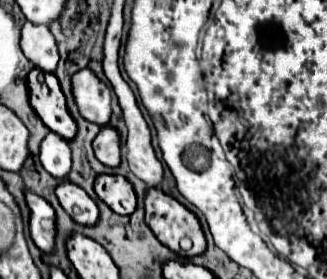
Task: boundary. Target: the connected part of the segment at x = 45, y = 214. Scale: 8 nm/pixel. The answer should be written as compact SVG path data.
M24 191L24 197L26 197L26 203L30 207L30 221L28 221L30 237L40 251L50 253L54 249L54 219L56 219L56 213L46 199L34 195L32 191Z

